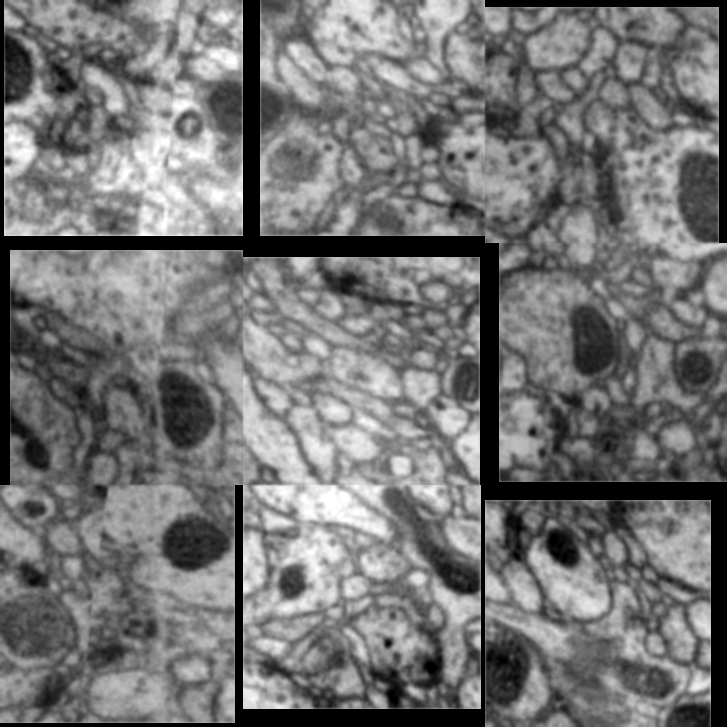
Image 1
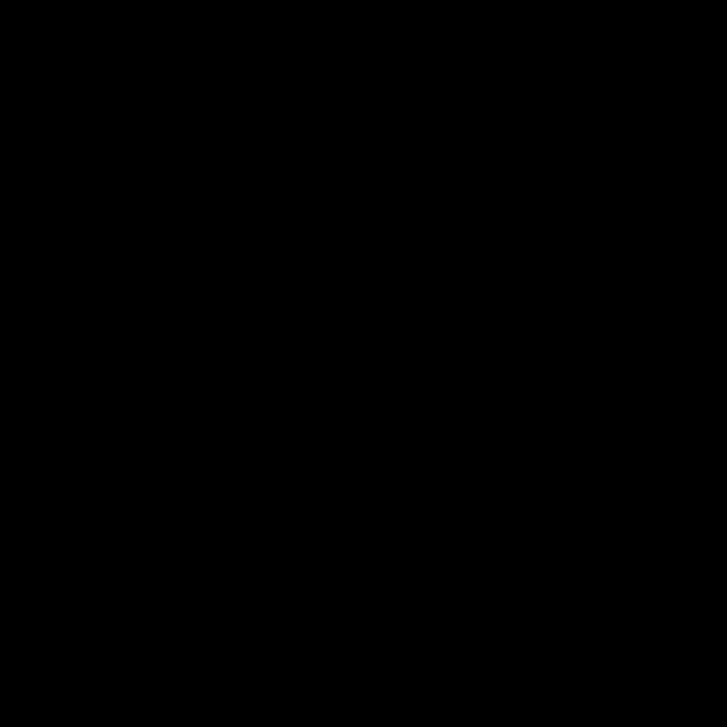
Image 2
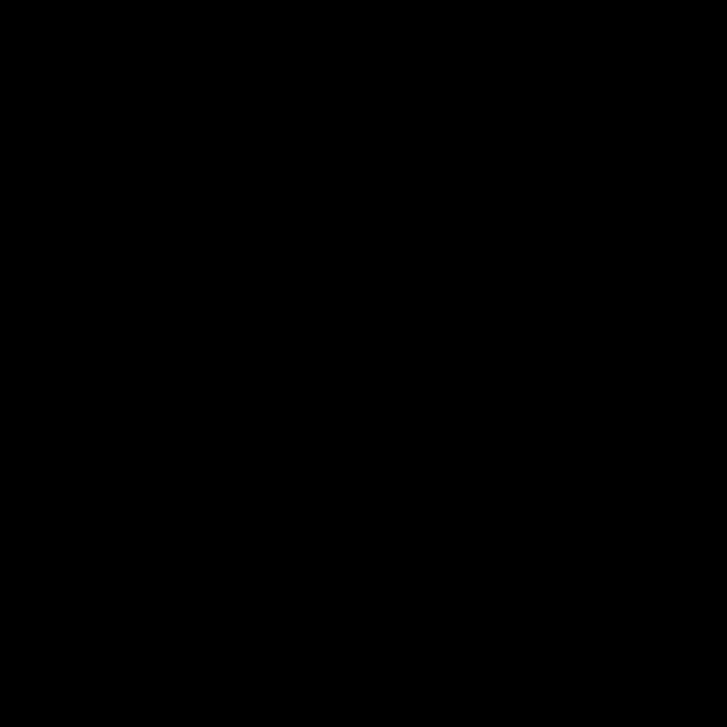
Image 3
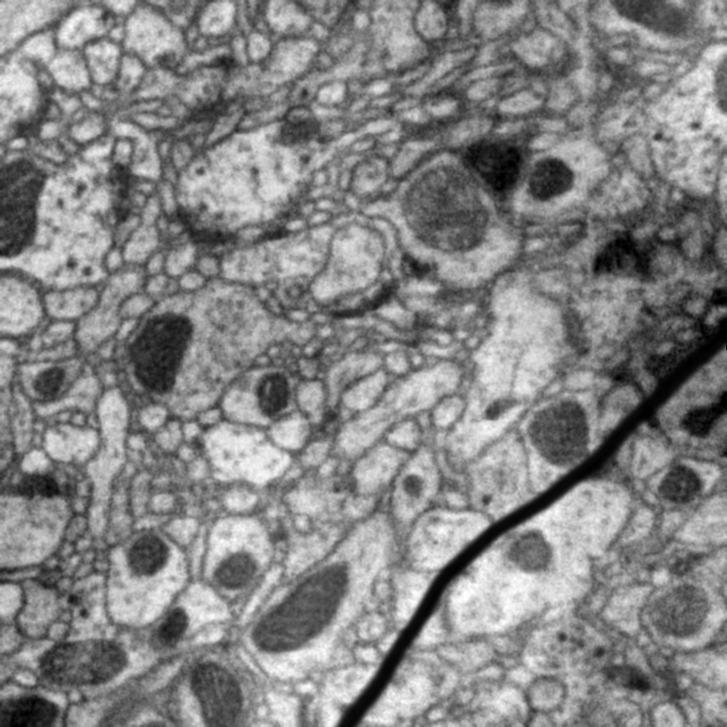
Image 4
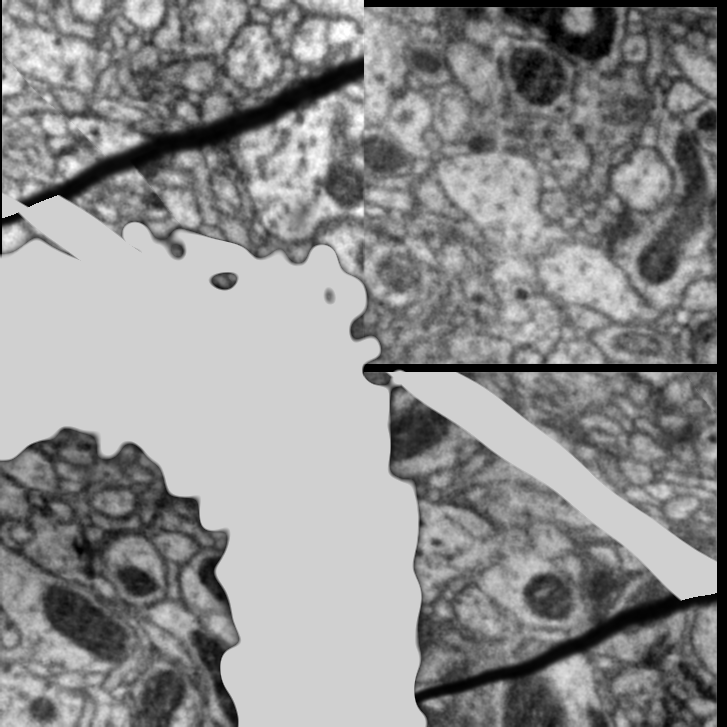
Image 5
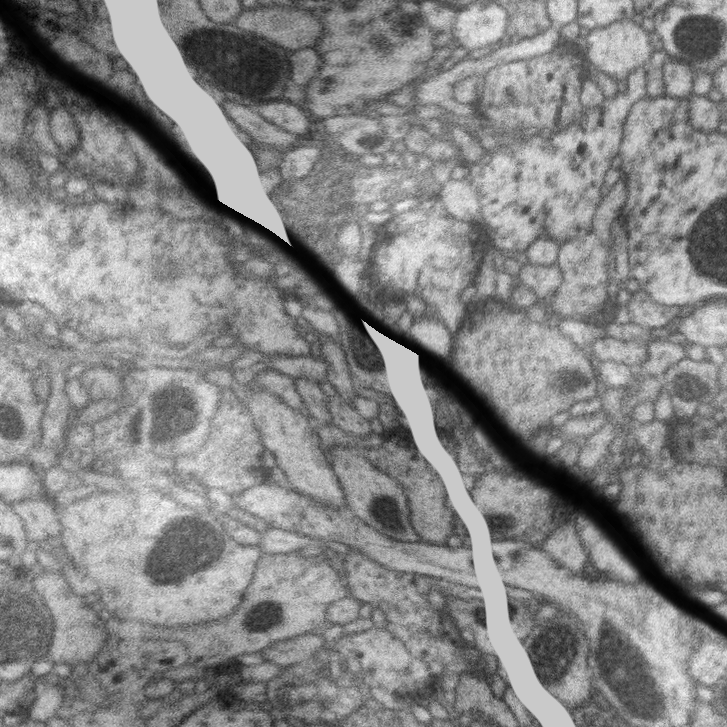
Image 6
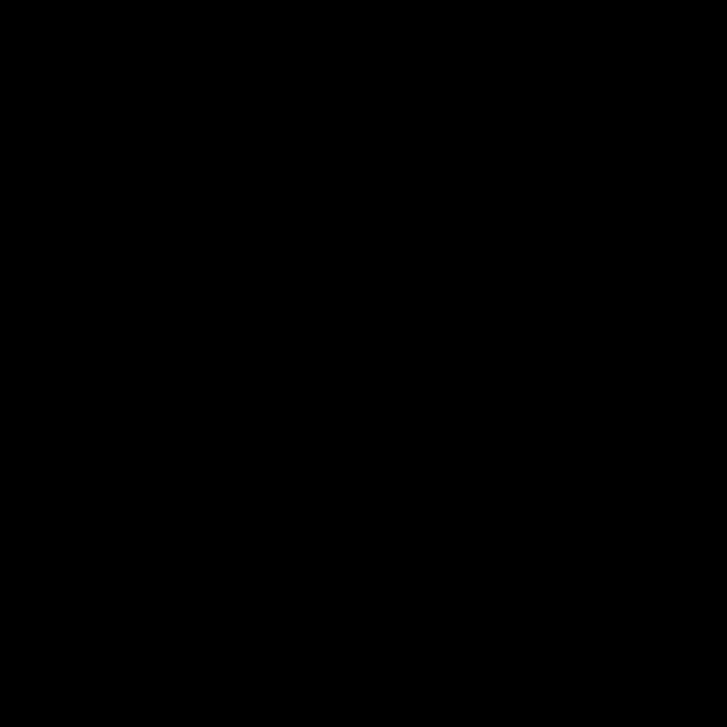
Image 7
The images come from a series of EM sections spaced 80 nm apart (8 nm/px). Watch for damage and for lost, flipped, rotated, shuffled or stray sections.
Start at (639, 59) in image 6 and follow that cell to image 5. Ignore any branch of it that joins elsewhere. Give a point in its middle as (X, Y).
(212, 23)

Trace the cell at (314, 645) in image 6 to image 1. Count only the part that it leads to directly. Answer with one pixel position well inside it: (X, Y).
(293, 630)

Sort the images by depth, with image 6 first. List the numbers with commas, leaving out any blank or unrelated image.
6, 1, 4, 5

